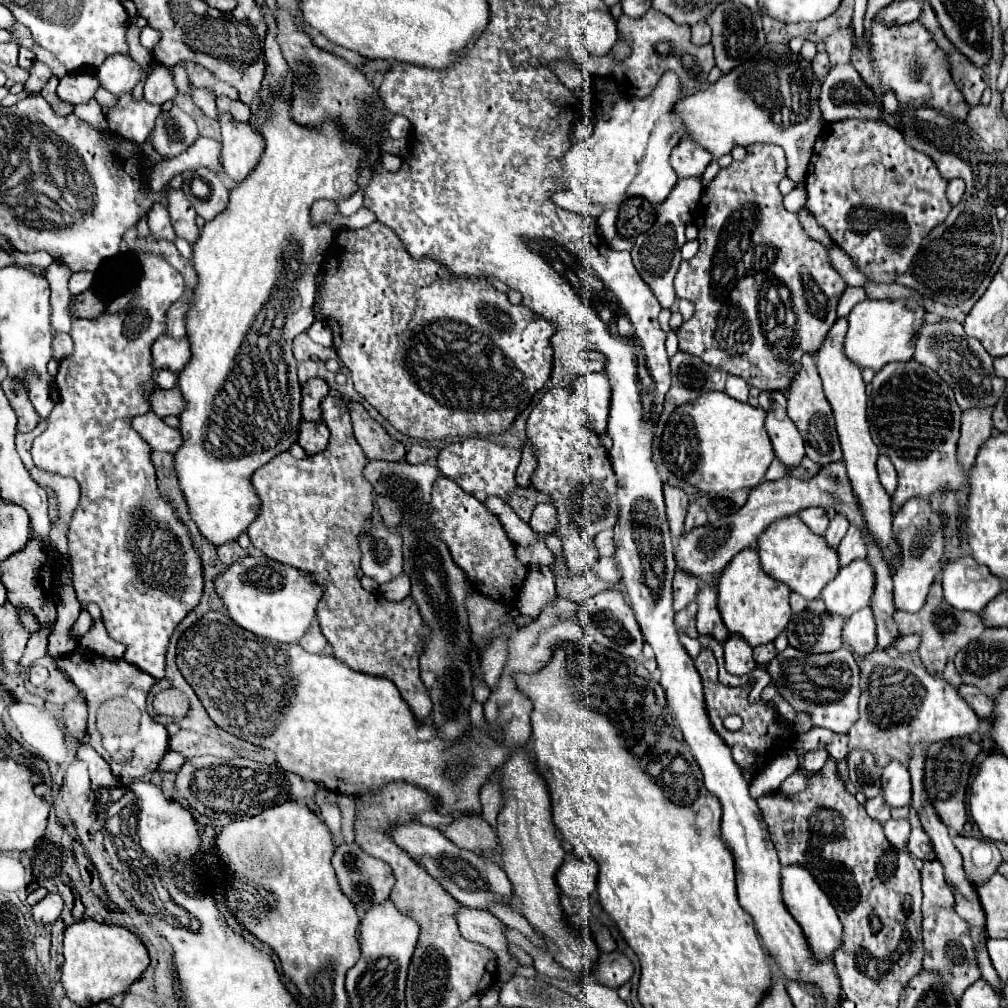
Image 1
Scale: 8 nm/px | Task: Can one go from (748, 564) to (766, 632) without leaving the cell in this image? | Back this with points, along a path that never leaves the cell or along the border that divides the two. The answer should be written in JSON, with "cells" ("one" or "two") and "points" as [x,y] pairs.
{"cells":"one","points":[[754,598]]}

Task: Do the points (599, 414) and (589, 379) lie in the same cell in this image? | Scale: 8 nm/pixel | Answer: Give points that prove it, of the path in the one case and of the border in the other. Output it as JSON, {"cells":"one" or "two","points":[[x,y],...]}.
{"cells":"one","points":[[595,409]]}

